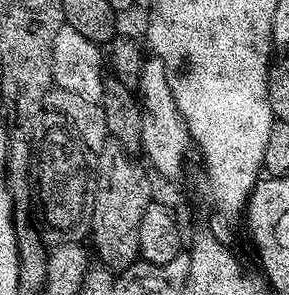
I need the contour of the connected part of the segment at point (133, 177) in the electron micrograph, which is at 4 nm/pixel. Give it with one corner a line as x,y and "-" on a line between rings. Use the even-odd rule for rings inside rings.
108,142
98,151
90,233
96,252
113,272
123,271
138,261
142,215
154,199
153,184
145,172
146,167
134,160
116,142

